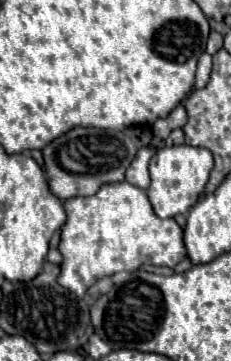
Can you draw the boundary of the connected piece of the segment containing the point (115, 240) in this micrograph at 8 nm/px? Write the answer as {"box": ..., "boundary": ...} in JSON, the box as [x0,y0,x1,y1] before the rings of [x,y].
{"box":[58,182,186,298],"boundary":[[[128,182],[104,184],[92,196],[76,196],[64,202],[66,224],[60,232],[60,276],[58,284],[78,298],[102,276],[132,272],[142,264],[174,268],[186,256],[184,232],[174,218],[158,218],[146,200],[146,192]]]}

